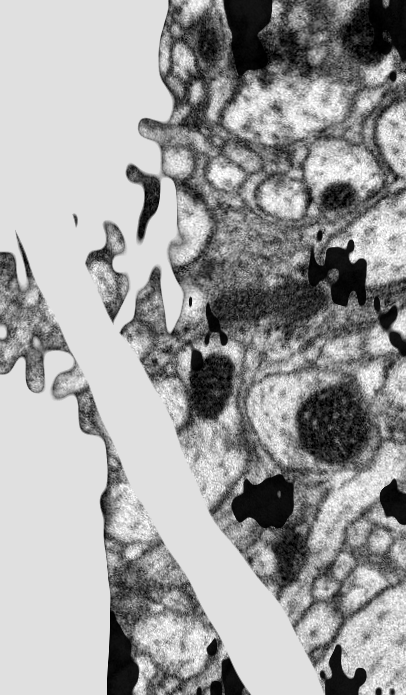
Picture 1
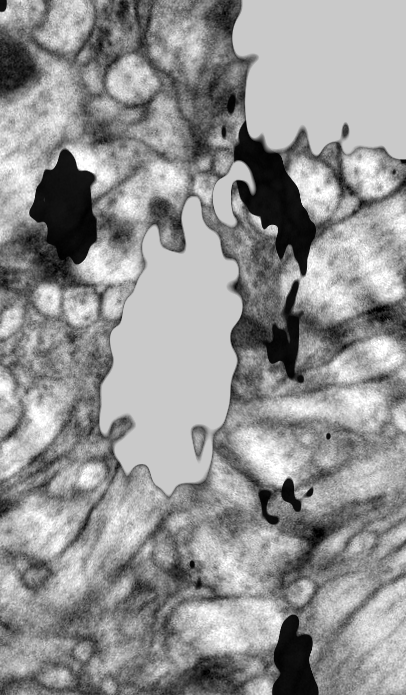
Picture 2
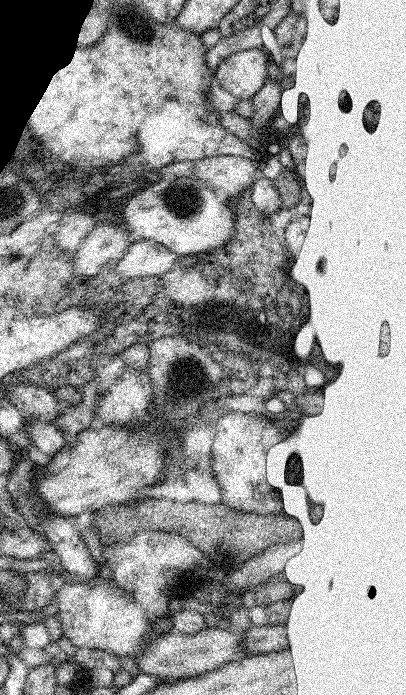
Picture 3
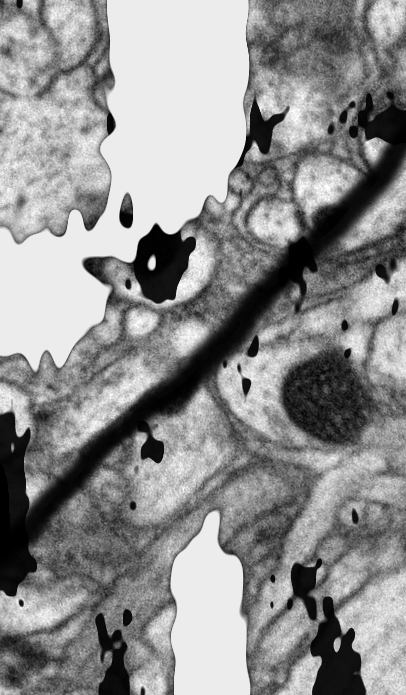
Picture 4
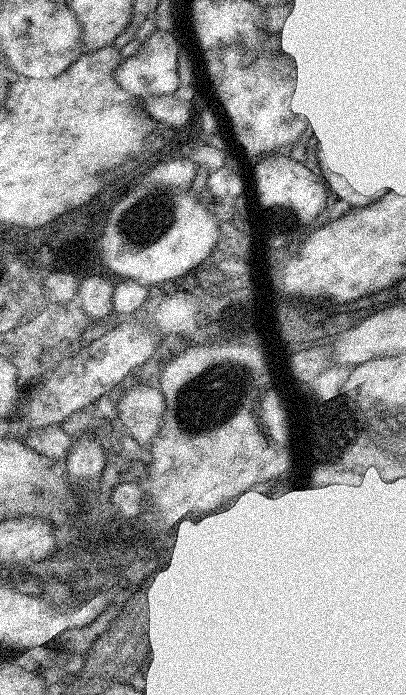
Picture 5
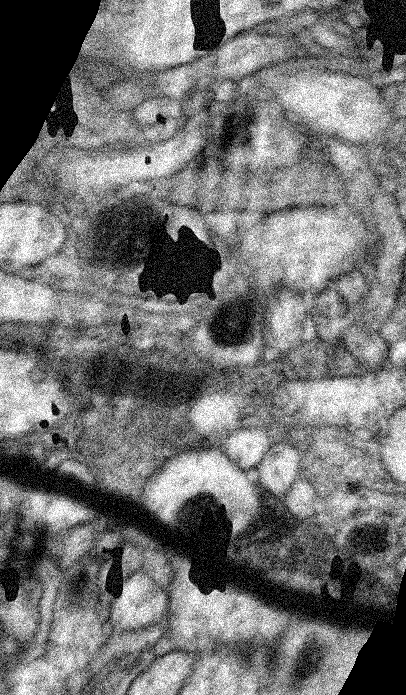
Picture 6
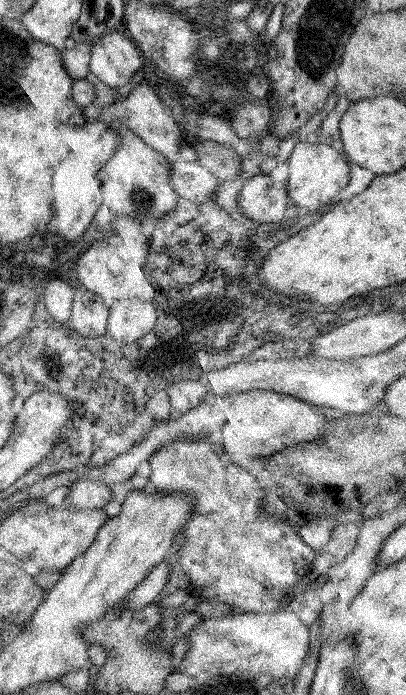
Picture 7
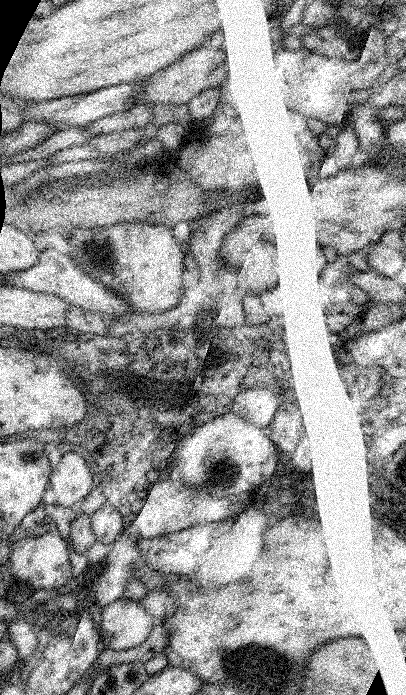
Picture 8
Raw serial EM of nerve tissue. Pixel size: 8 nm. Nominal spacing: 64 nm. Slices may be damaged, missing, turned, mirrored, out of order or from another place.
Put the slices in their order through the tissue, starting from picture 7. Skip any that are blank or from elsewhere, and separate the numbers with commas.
7, 2, 8, 3, 6, 1, 4, 5

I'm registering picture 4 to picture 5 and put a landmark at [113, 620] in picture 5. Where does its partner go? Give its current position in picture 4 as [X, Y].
[83, 625]

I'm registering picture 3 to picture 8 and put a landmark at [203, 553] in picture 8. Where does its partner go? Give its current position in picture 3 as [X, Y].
[183, 136]

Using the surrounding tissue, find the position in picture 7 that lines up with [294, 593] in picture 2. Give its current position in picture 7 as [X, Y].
[303, 609]

